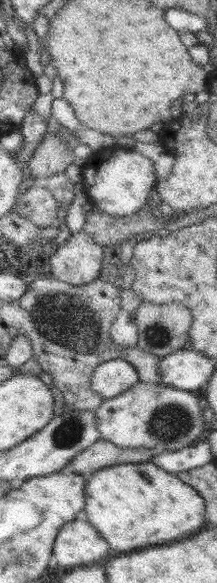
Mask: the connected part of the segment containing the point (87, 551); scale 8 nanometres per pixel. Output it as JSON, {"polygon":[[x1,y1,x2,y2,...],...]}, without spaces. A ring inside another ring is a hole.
{"polygon":[[83,516,65,523,53,545,53,559,64,567,82,567,108,557,108,543]]}

